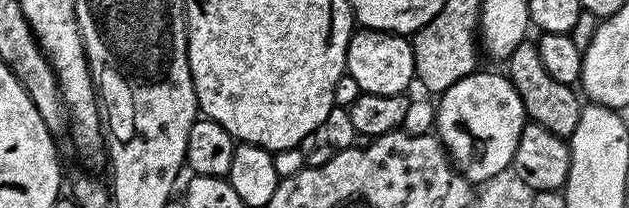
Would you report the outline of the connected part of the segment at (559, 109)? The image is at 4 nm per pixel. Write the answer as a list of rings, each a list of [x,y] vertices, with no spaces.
[[[537,41],[521,42],[516,52],[512,52],[512,56],[505,59],[504,66],[506,77],[514,85],[516,92],[520,92],[520,100],[526,109],[527,119],[533,125],[548,128],[548,132],[568,140],[580,121],[584,102],[573,85],[566,85],[553,79],[551,72],[548,72],[541,60]]]

